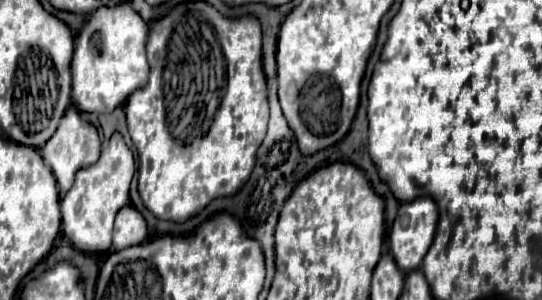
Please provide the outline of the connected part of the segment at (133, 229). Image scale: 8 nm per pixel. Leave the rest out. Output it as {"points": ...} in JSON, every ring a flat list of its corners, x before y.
{"points":[[124,206,116,214,112,248,114,250,124,250,124,248,142,244,146,240,146,234,148,234,148,228,146,228,144,216,134,206]]}

